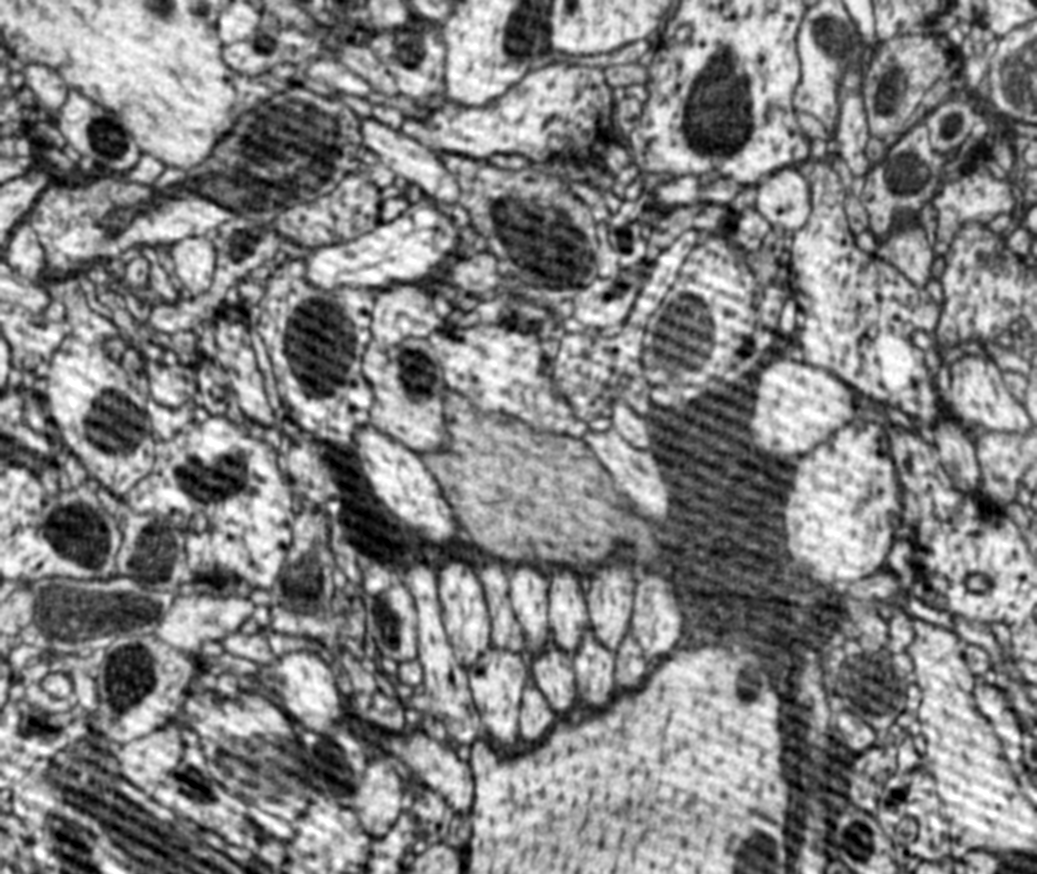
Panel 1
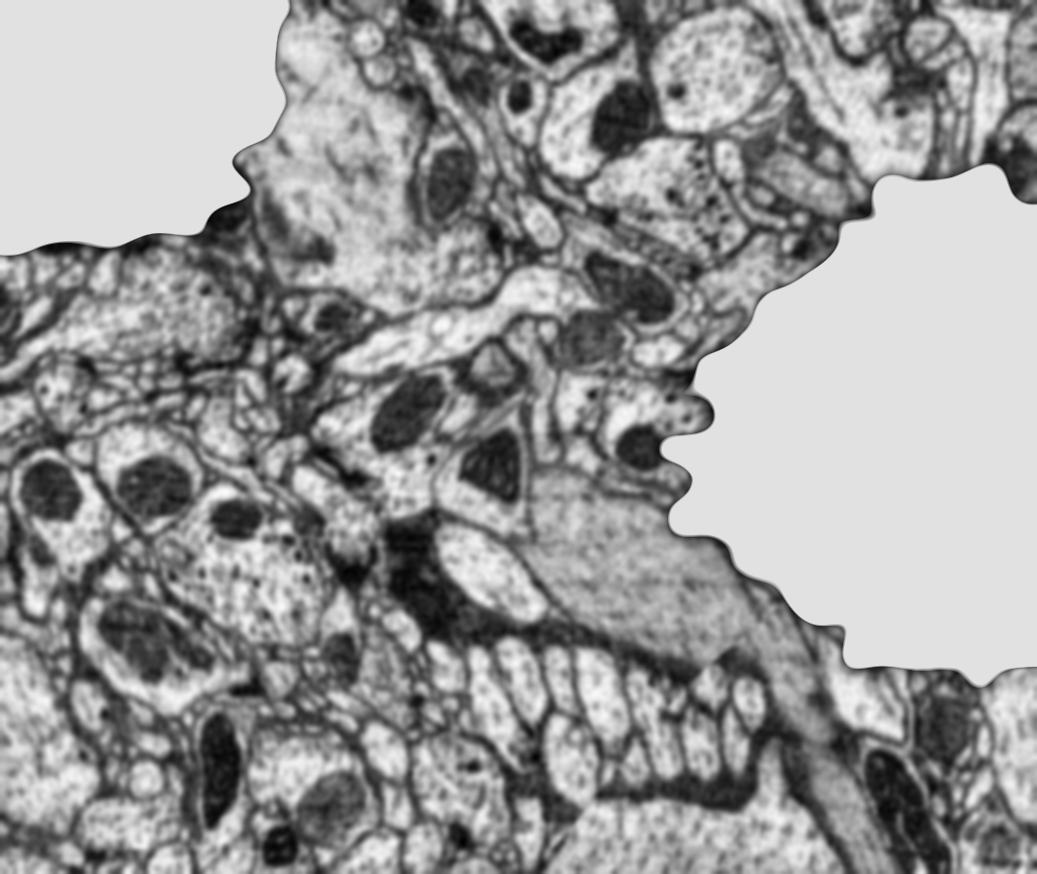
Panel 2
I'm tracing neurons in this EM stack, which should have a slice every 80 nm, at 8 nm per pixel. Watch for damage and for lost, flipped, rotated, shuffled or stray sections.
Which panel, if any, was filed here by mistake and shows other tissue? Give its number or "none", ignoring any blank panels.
none

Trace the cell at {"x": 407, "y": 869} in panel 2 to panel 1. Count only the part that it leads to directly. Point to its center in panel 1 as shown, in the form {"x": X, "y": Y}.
{"x": 378, "y": 808}

